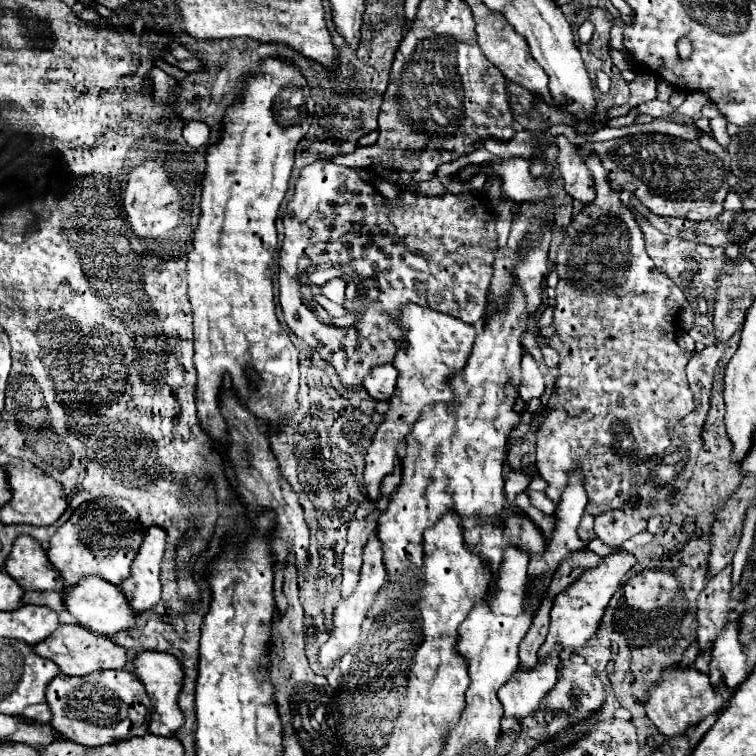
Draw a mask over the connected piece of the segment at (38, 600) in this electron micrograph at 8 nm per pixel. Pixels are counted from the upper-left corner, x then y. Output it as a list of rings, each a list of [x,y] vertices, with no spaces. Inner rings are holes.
[[[23,592],[23,604],[49,606],[55,612],[63,610],[63,592]]]

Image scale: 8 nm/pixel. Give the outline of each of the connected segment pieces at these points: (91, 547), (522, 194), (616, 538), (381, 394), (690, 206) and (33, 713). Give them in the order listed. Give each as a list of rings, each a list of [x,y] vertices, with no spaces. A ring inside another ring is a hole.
[[[97,498],[79,506],[49,540],[47,558],[67,584],[77,584],[85,576],[99,576],[111,580],[111,584],[121,584],[129,576],[131,560],[143,542],[143,528],[131,514],[113,508],[109,500]]]
[[[509,158],[501,164],[493,164],[493,168],[485,168],[483,172],[491,174],[493,170],[503,178],[503,194],[515,202],[529,202],[529,200],[543,200],[549,198],[549,184],[551,180],[533,180],[529,174],[531,160],[523,158]]]
[[[609,510],[595,516],[595,534],[615,548],[619,548],[625,540],[641,530],[645,530],[645,522],[629,518],[623,510]]]
[[[391,364],[375,366],[367,374],[367,380],[363,380],[363,388],[367,390],[367,394],[373,400],[387,400],[393,394],[393,390],[395,390],[397,374],[399,372]]]
[[[665,134],[623,136],[609,142],[585,144],[583,152],[595,152],[617,192],[635,194],[657,216],[681,216],[709,220],[723,212],[729,170],[723,160],[703,150],[699,142],[671,138]]]
[[[45,702],[33,704],[33,706],[27,706],[23,710],[23,718],[33,720],[33,722],[39,722],[39,724],[47,724],[51,720],[51,710],[49,710],[49,706]]]

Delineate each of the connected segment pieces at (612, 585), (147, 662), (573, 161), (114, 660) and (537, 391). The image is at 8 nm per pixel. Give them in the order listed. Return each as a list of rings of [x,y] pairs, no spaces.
[[[625,548],[613,550],[607,558],[601,560],[599,566],[583,570],[583,574],[567,590],[563,590],[561,594],[557,594],[553,610],[551,610],[551,628],[549,628],[545,644],[539,650],[539,658],[545,658],[547,652],[555,644],[561,644],[565,650],[571,650],[571,652],[577,652],[579,648],[587,646],[587,640],[593,638],[595,632],[597,632],[597,628],[599,628],[601,616],[603,616],[603,612],[605,612],[611,596],[617,592],[617,588],[621,584],[621,578],[635,564],[637,564],[635,556],[631,552],[627,552]]]
[[[141,652],[133,660],[135,664],[135,674],[137,678],[145,684],[145,690],[151,698],[151,720],[149,720],[149,732],[159,734],[159,736],[171,736],[175,730],[183,726],[183,714],[177,706],[177,694],[181,690],[181,680],[183,680],[183,666],[175,656],[169,656],[165,652]]]
[[[559,138],[559,158],[557,158],[557,168],[561,170],[561,176],[565,180],[565,192],[581,200],[583,204],[589,204],[595,198],[595,188],[593,188],[593,176],[587,170],[587,164],[583,164],[583,152],[577,152],[577,148],[567,140]]]
[[[63,624],[59,626],[51,636],[47,636],[47,640],[39,642],[33,646],[35,652],[39,652],[39,656],[53,660],[59,670],[67,676],[85,676],[87,672],[95,672],[95,670],[121,670],[125,668],[127,656],[125,650],[121,646],[117,646],[111,638],[107,636],[95,636],[89,630],[85,630],[83,626],[75,626],[75,624]]]
[[[523,352],[521,356],[521,380],[517,386],[519,396],[529,402],[531,398],[539,398],[543,394],[543,376],[539,372],[537,362],[533,360],[533,356],[529,352]]]

